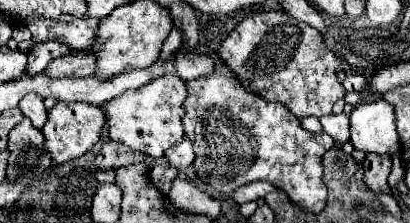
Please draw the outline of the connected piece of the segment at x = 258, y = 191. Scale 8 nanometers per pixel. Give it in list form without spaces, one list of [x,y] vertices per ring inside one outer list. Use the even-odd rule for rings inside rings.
[[[254,182],[254,184],[248,184],[248,186],[242,186],[238,188],[232,198],[238,202],[238,204],[244,204],[244,202],[252,202],[252,200],[258,200],[258,198],[264,198],[268,192],[272,192],[274,186],[270,182]]]

